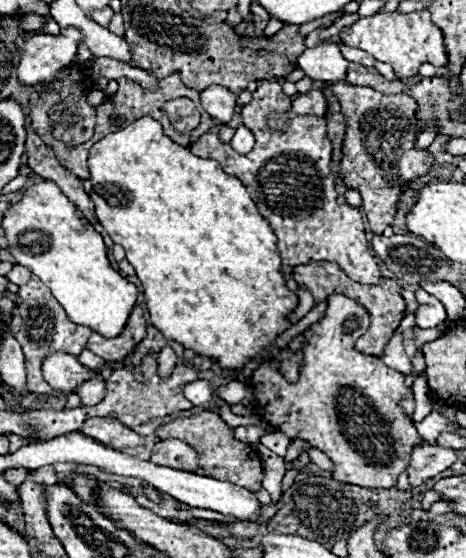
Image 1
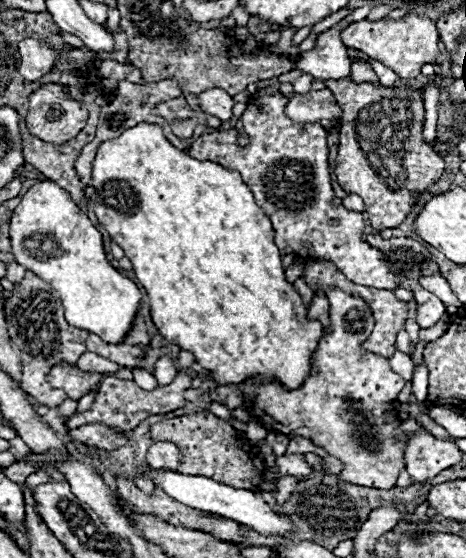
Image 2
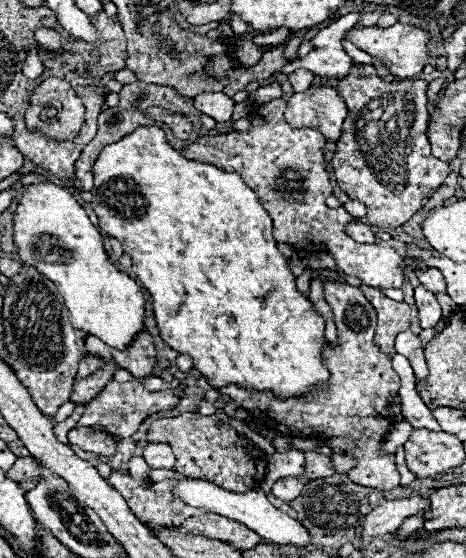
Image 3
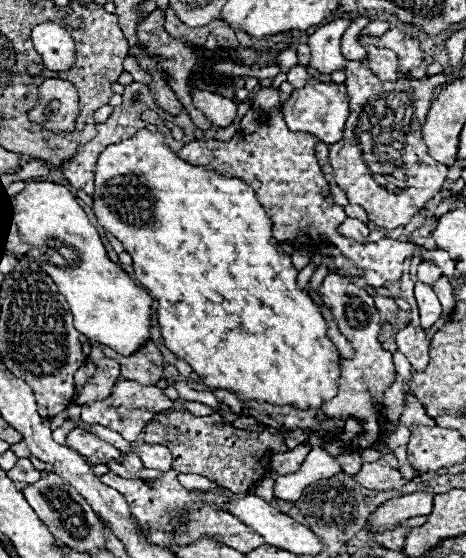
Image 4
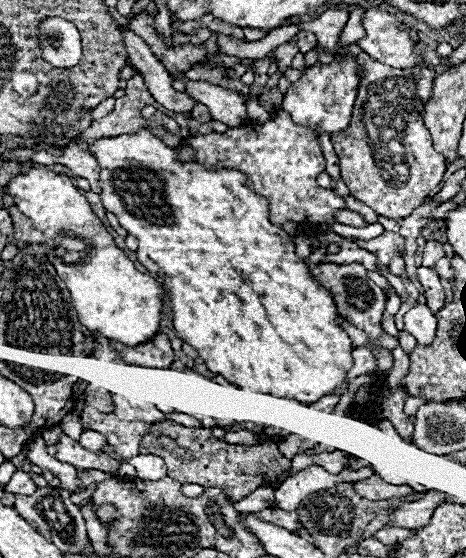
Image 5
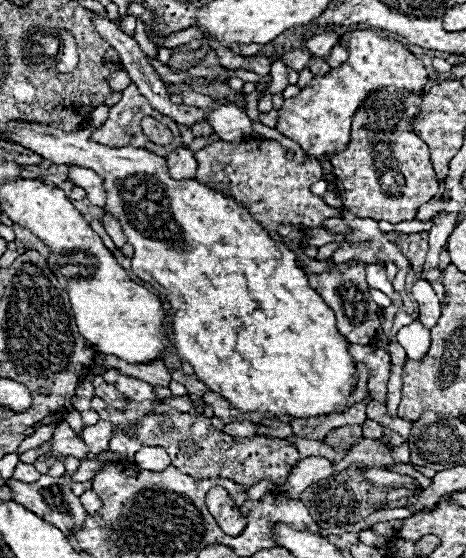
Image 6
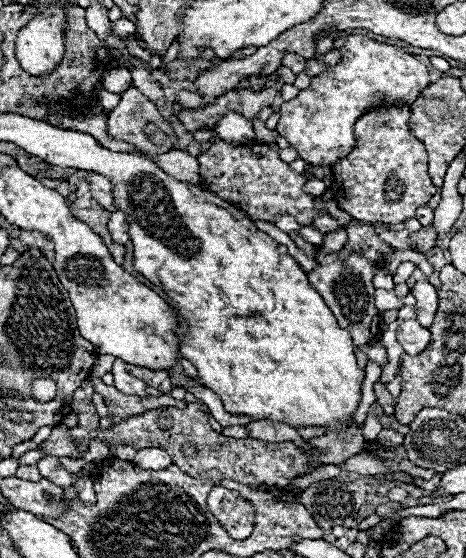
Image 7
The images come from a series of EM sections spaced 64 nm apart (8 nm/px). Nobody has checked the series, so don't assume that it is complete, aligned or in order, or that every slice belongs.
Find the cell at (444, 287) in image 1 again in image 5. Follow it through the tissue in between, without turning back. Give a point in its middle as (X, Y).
(434, 251)

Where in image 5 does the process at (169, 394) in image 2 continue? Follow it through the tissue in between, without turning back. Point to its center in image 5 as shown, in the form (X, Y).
(132, 415)

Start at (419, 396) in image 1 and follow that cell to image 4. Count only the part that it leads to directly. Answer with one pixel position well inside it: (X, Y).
(413, 342)

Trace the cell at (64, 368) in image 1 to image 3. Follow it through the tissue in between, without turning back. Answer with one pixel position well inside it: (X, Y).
(85, 390)

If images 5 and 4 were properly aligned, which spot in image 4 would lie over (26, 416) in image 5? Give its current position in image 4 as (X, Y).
(28, 409)

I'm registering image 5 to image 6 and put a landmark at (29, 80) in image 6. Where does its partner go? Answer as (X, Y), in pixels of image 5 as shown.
(31, 73)

